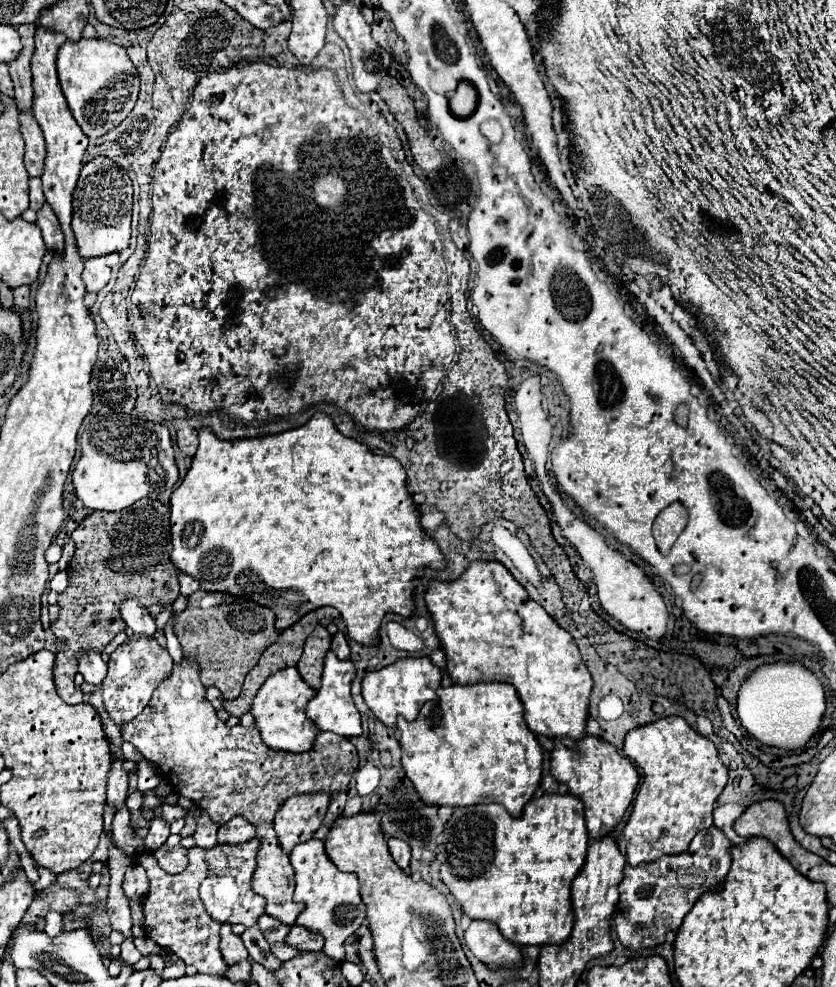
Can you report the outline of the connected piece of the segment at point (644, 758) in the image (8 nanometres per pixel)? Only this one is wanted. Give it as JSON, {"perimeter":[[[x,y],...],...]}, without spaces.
{"perimeter":[[[664,717],[654,723],[642,725],[626,735],[624,755],[632,759],[644,773],[644,781],[636,793],[634,805],[632,805],[632,815],[624,825],[624,837],[626,837],[626,857],[628,865],[636,867],[642,861],[654,861],[662,855],[668,853],[684,853],[694,839],[694,835],[704,829],[706,817],[708,817],[708,827],[712,825],[712,811],[714,811],[714,801],[722,793],[726,779],[728,779],[728,769],[722,765],[718,759],[718,751],[710,739],[704,735],[696,733],[682,717]]]}

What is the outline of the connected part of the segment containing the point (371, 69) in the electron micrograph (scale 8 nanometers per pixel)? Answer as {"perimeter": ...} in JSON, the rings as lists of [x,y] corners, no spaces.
{"perimeter":[[[342,5],[338,7],[334,19],[332,19],[332,27],[334,31],[346,41],[348,49],[350,49],[350,55],[352,55],[352,75],[354,75],[354,81],[356,81],[356,87],[362,91],[362,93],[372,93],[376,91],[376,87],[380,85],[382,77],[388,73],[388,67],[390,67],[390,53],[384,51],[372,37],[370,37],[370,25],[366,23],[366,19],[362,17],[360,9],[356,5]]]}

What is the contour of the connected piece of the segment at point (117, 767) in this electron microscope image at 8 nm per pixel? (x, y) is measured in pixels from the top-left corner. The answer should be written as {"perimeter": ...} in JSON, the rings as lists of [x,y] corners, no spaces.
{"perimeter":[[[114,759],[108,775],[108,805],[120,809],[128,797],[128,773],[122,769],[122,759]]]}

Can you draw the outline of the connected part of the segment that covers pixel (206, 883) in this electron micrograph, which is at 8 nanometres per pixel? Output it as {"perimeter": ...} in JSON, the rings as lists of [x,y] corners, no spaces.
{"perimeter":[[[252,839],[244,845],[214,845],[206,853],[208,875],[200,885],[200,899],[208,911],[208,915],[218,923],[242,923],[244,927],[252,927],[260,913],[264,913],[264,897],[252,891],[252,873],[256,869],[256,849],[258,843]]]}

